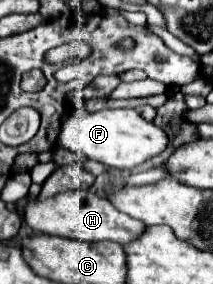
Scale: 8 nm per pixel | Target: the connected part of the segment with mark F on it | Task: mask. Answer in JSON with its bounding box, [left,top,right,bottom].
[57,99,169,169]

